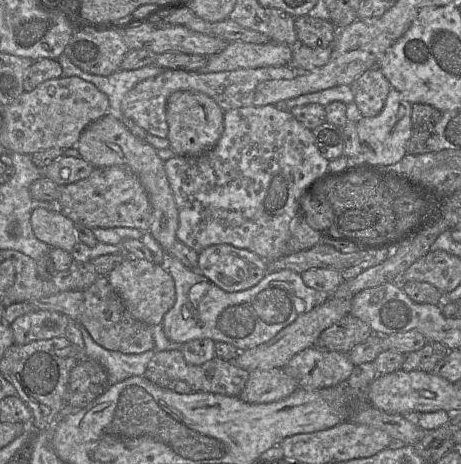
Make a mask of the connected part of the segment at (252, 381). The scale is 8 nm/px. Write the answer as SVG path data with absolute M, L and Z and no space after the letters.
M284 368L256 369L249 372L240 399L249 404L280 401L298 389L298 382Z

